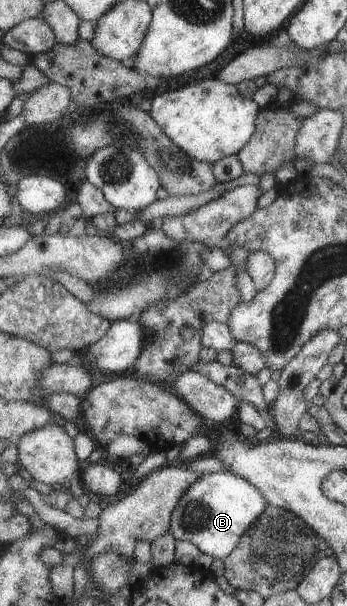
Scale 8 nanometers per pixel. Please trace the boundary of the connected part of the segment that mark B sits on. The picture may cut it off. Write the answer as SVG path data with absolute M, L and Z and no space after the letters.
M230 470L204 474L179 501L170 532L177 541L192 542L202 553L215 559L227 558L237 548L241 536L259 520L269 505L263 491L241 475Z

